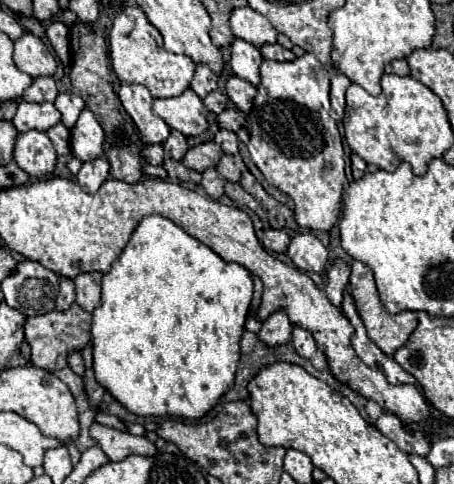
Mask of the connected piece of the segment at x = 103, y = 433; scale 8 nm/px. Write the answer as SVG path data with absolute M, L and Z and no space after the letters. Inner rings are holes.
M94 423L90 433L98 441L102 451L110 457L110 461L122 461L128 455L154 457L158 453L158 447L150 439L122 433L118 429L110 429L110 427L104 427L100 423Z

